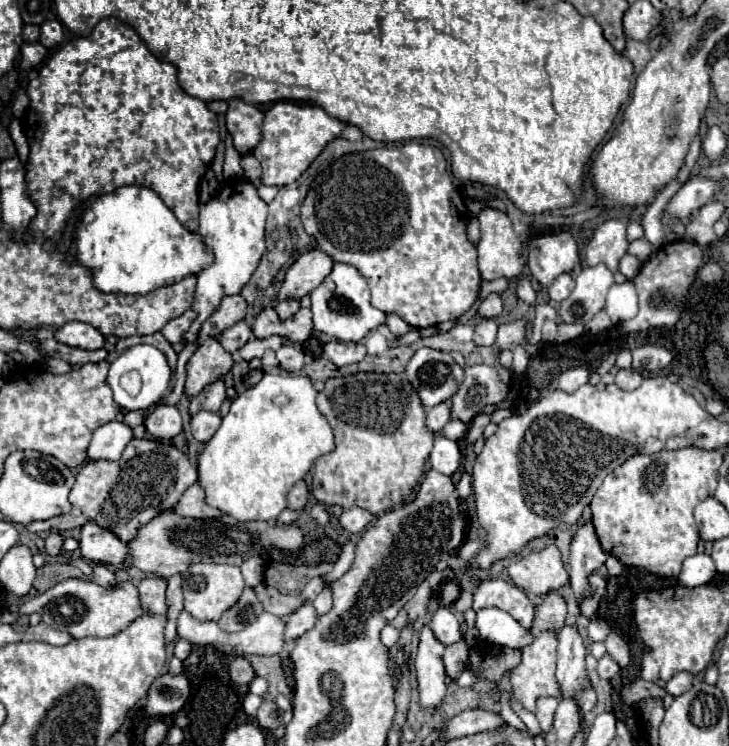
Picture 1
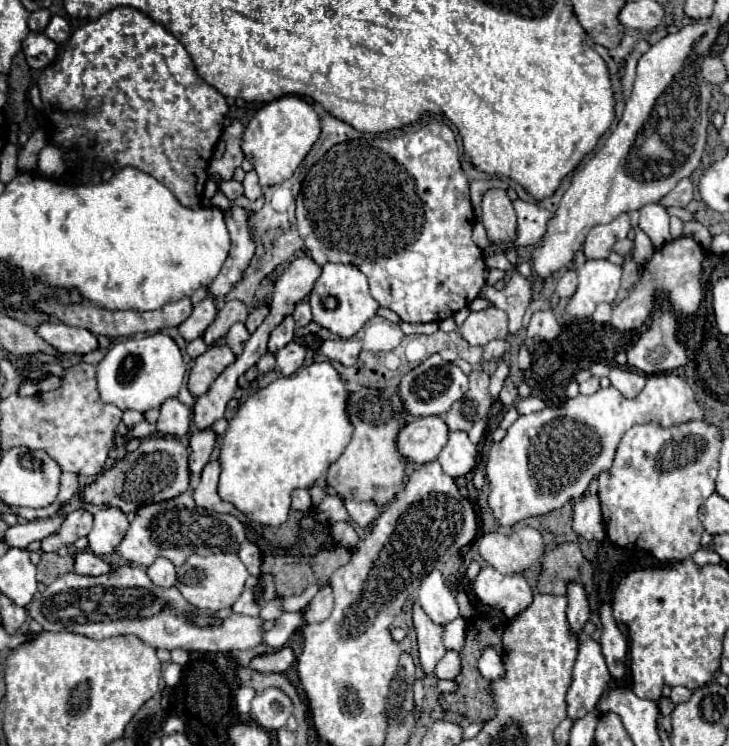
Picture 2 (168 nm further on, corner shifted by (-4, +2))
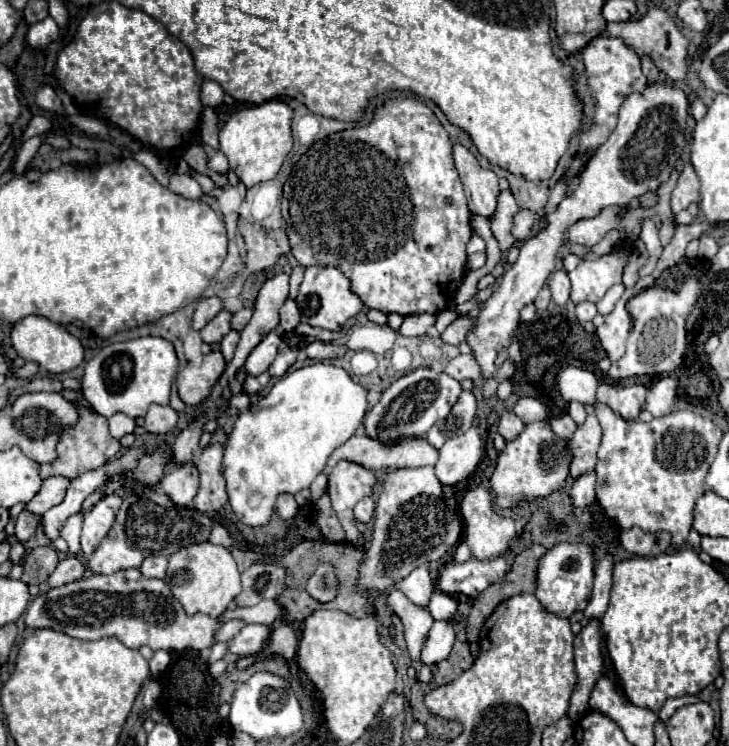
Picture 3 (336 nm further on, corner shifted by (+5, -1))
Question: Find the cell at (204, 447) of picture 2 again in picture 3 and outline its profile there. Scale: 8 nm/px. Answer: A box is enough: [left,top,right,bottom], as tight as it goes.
[162,463,198,507]

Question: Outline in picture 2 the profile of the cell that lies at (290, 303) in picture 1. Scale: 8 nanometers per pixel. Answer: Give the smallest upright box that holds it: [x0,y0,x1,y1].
[269,316,295,354]

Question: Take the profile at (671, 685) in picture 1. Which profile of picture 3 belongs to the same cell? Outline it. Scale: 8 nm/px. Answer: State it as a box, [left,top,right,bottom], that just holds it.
[659,695,701,723]

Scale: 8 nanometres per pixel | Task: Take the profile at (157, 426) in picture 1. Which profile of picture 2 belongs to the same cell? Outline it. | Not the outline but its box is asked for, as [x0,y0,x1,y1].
[157,398,191,438]

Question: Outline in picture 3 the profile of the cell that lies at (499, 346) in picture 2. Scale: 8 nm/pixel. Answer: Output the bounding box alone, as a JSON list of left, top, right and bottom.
[446,351,482,381]

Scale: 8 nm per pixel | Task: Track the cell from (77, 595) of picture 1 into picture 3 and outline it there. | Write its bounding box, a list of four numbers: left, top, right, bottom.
[24,569,222,651]

